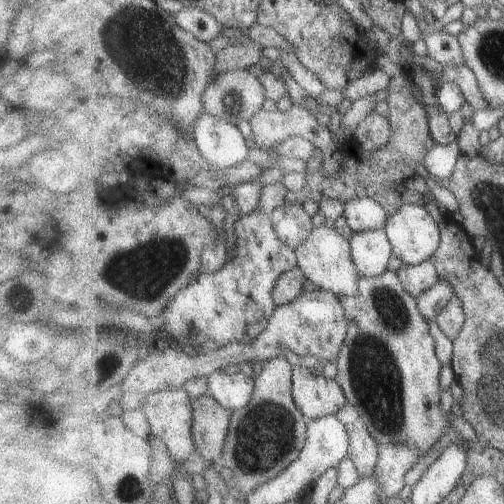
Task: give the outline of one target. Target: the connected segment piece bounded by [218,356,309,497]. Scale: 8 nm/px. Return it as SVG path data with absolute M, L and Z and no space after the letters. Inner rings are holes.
M281 356L264 361L262 371L255 378L254 397L250 404L233 411L226 450L218 467L226 473L233 473L230 484L240 497L246 497L255 488L278 477L298 460L306 444L309 420L294 399L294 368L287 358Z

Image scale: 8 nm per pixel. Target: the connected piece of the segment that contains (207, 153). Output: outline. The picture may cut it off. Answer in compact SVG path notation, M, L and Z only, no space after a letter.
M203 112L194 126L194 141L214 171L237 166L249 156L245 136L228 120Z

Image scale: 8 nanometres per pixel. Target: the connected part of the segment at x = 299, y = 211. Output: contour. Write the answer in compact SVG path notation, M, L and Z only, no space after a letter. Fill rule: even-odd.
M285 202L270 215L279 238L295 249L309 236L313 228L311 216L302 205Z

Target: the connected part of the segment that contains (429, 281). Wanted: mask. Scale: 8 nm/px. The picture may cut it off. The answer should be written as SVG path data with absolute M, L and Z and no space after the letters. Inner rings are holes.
M430 260L418 265L404 265L398 272L402 285L409 294L418 297L440 281L438 267Z

